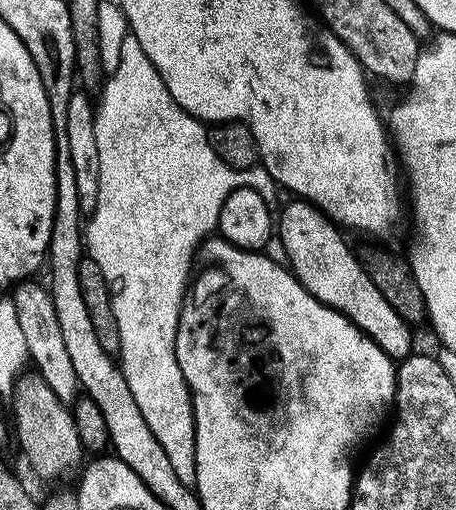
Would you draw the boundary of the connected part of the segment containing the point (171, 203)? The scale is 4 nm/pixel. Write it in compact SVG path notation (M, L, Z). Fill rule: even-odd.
M131 33L125 36L121 46L119 69L108 72L100 91L101 103L99 99L95 107L95 125L93 126L95 129L95 141L99 145L99 193L95 201L95 209L88 212L87 222L83 227L83 247L88 258L93 259L95 265L99 265L99 269L109 286L115 321L119 329L119 345L117 346L119 366L121 372L125 375L127 385L131 385L131 393L135 393L135 402L139 404L139 409L143 413L143 421L147 421L147 425L151 425L151 433L155 433L159 445L163 445L163 453L167 453L179 481L183 481L185 487L193 489L197 486L193 394L189 391L187 381L183 377L183 369L179 369L179 361L175 353L175 337L179 325L181 303L185 300L186 290L191 283L191 272L195 267L195 252L200 248L203 240L212 236L215 231L215 199L213 203L213 187L209 182L213 179L213 163L216 164L218 158L215 149L209 144L209 133L206 124L194 117L194 115L188 115L175 101L175 97L171 97L171 93L167 93L167 85L163 85L163 77L159 77L155 65L151 65L151 57L147 57L147 53L143 53L139 41Z

